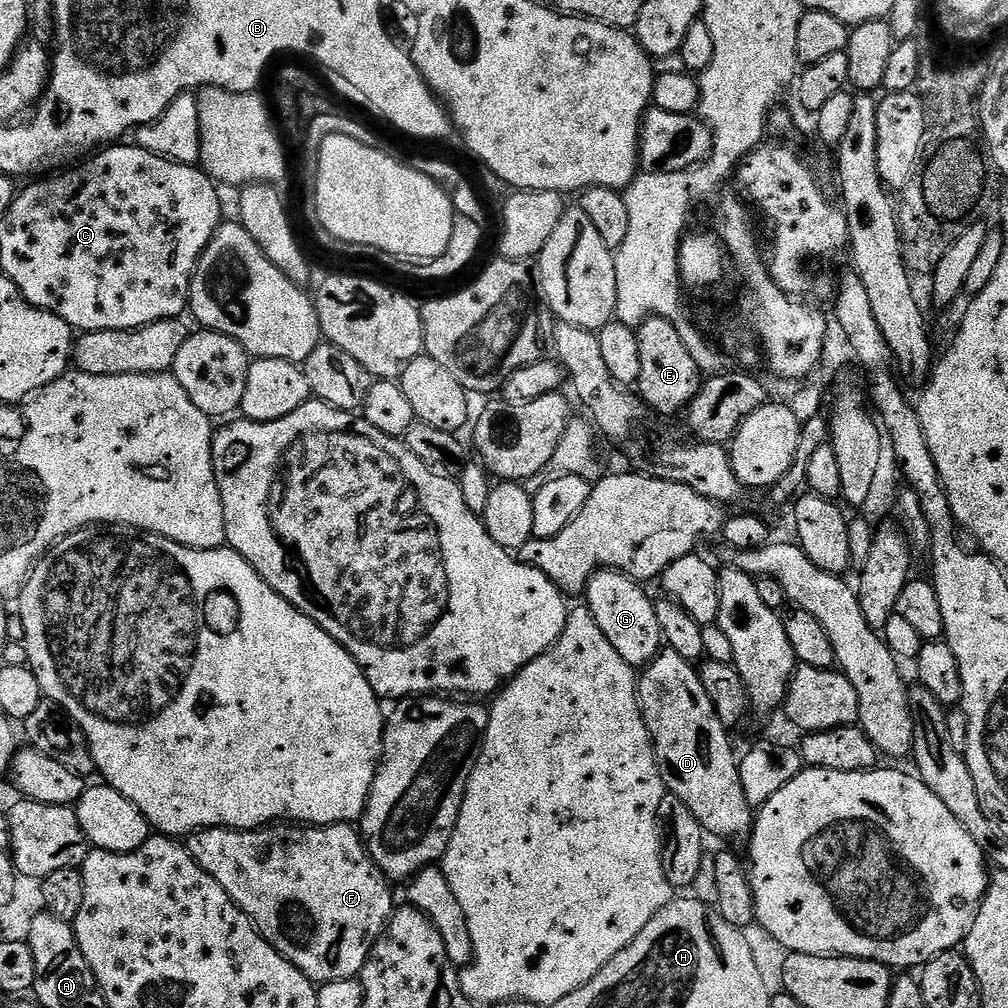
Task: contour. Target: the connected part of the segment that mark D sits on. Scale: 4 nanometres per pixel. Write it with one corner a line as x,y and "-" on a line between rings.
671,650
660,651
639,673
636,697
646,730
652,735
665,789
688,807
709,837
751,837
754,810
746,802
746,790
742,790
738,756
732,753
729,729
722,726
714,702
706,698
706,686
702,686
693,661

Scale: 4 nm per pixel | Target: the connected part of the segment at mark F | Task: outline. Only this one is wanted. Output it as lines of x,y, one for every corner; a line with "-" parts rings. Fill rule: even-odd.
277,822
247,830
202,828
187,837
186,847
194,862
248,915
264,940
317,985
359,977
370,950
394,911
393,885
372,861
352,824
297,826
292,822

